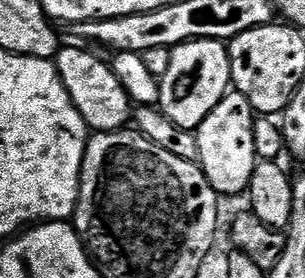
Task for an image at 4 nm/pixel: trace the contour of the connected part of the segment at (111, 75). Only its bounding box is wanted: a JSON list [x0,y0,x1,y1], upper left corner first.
[53,46,133,133]

